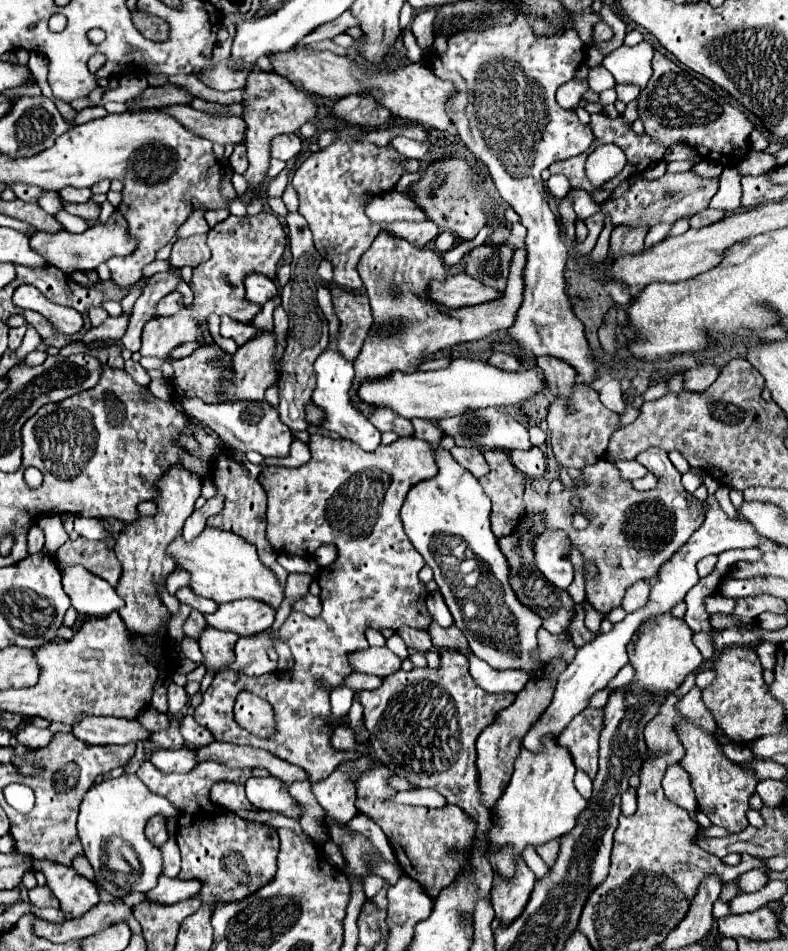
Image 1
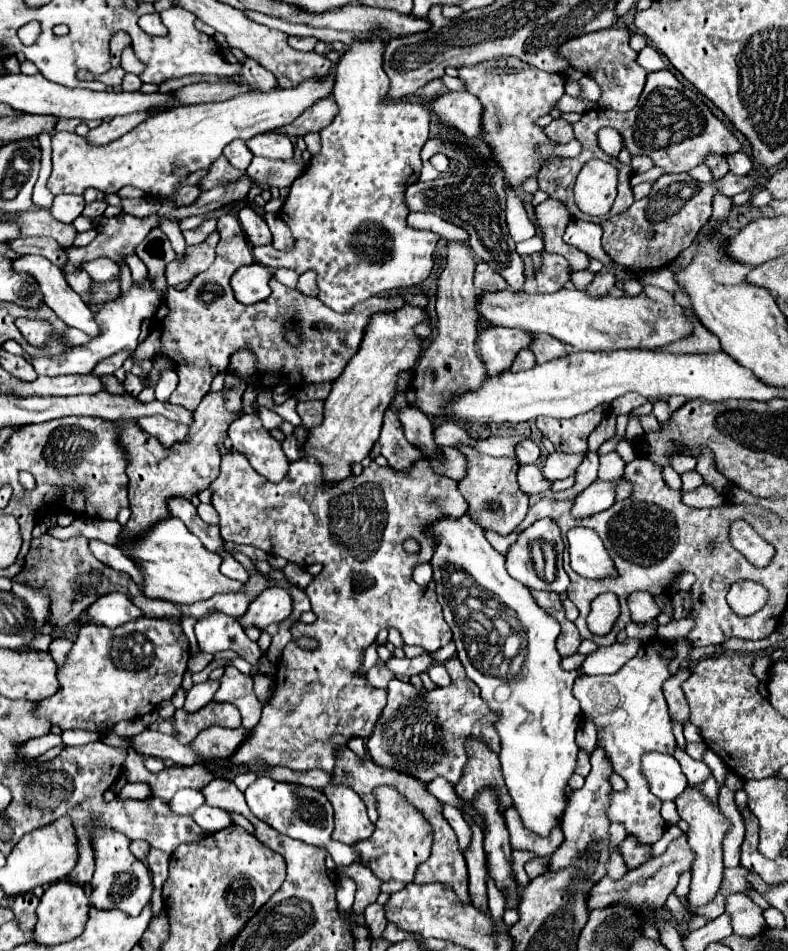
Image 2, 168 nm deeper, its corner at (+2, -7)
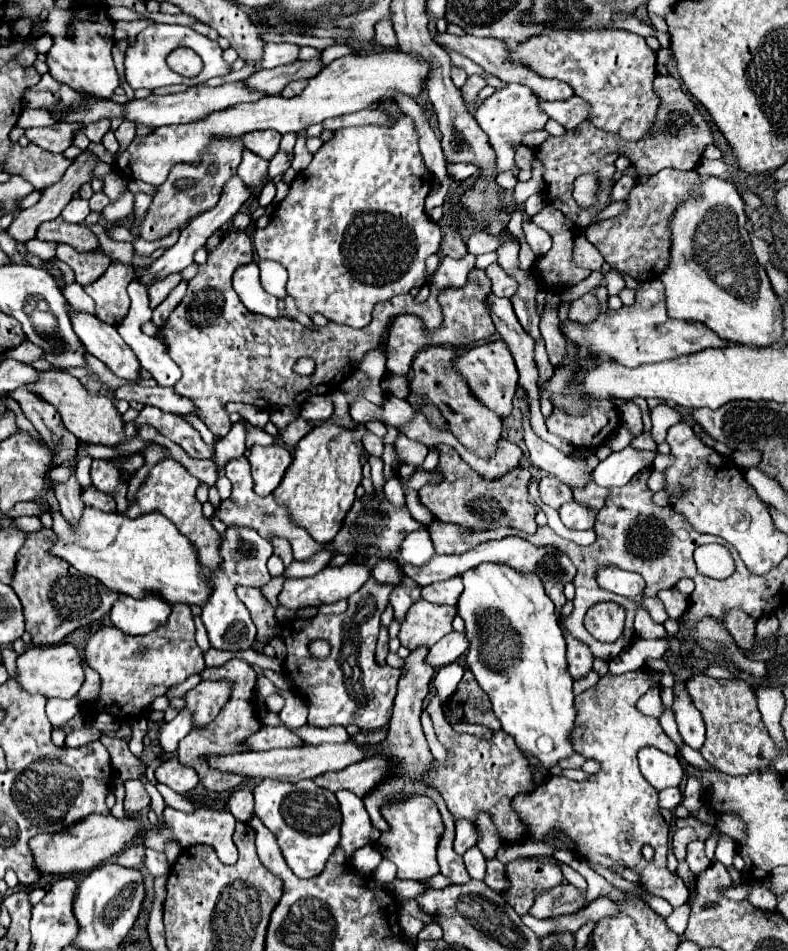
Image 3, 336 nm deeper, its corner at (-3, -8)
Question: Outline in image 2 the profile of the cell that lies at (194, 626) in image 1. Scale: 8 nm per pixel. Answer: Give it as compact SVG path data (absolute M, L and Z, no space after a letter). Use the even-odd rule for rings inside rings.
M42 535L40 539L32 539L30 553L26 555L24 569L16 575L16 579L30 583L34 587L46 587L52 597L52 615L50 623L56 627L64 627L72 621L76 621L98 597L120 591L124 593L140 611L144 611L146 617L152 619L168 619L176 625L180 625L180 609L174 603L164 603L164 599L148 599L138 585L132 581L128 573L116 571L104 563L100 563L88 549L88 539L86 537L72 537L68 541L54 539L50 535Z

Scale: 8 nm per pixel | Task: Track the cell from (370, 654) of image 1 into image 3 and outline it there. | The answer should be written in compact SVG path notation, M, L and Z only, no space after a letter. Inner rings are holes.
M453 630L453 632L445 634L437 644L431 646L429 656L427 656L427 662L429 662L433 668L441 668L441 666L453 664L467 648L469 648L467 634Z

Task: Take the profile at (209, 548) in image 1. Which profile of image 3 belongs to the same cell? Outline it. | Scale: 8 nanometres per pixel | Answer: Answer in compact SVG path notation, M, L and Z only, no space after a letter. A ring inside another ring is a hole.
M45 506L45 512L51 514L51 530L57 536L57 542L49 550L53 556L65 560L85 576L93 576L103 582L109 590L141 598L145 592L157 592L169 604L203 604L211 586L207 586L199 576L209 572L199 564L193 544L177 532L175 524L165 520L161 512L141 514L137 518L127 518L117 512L101 512L97 508L85 506L79 524L69 524L59 510Z

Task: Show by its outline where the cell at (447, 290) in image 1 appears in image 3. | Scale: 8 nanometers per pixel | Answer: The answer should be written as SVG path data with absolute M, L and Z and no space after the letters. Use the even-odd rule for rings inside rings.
M647 280L637 286L637 300L633 306L623 306L621 310L607 314L599 314L597 320L589 326L573 324L567 320L563 332L569 340L573 340L581 350L595 352L599 356L611 356L619 364L627 368L637 368L641 364L663 362L671 358L679 358L685 354L695 354L705 348L725 348L729 340L721 340L713 330L705 328L701 322L691 320L675 320L667 314L665 306L665 290L661 280Z

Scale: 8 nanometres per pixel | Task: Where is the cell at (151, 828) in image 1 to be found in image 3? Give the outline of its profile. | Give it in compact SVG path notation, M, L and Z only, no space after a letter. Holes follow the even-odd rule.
M129 846L121 854L117 854L113 858L113 862L115 864L121 864L125 868L137 868L137 866L141 866L143 858L145 858L145 848L143 846Z

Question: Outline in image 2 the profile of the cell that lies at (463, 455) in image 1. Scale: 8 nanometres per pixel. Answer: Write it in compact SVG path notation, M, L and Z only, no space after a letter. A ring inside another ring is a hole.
M442 446L441 451L444 451L444 459L436 461L436 471L428 463L428 459L420 459L420 463L414 463L408 475L404 475L402 471L392 471L392 467L380 467L376 463L370 463L368 467L362 469L360 475L352 473L346 477L346 481L340 481L338 485L324 479L322 467L314 457L304 457L290 463L286 477L280 483L268 483L268 479L256 473L250 467L248 459L238 451L232 449L232 453L222 455L220 475L210 485L212 505L220 513L222 539L236 543L252 543L270 555L278 555L302 567L308 567L312 563L324 565L322 573L316 575L310 587L306 589L306 593L310 593L310 603L318 619L312 625L294 623L290 627L292 641L284 647L282 659L278 663L274 679L276 687L268 703L264 703L262 707L262 719L252 729L252 739L248 739L244 747L238 747L236 755L230 755L232 763L242 765L250 761L262 761L272 767L280 765L298 771L322 769L332 773L340 749L344 749L352 737L362 739L370 737L372 727L386 703L386 689L372 687L366 681L366 677L354 677L362 665L364 651L376 641L378 631L398 629L406 645L422 645L430 653L444 647L452 639L452 631L444 621L442 607L436 601L436 593L428 593L412 579L414 567L418 563L428 563L432 559L434 543L430 543L432 539L422 533L424 523L430 523L432 519L438 519L442 515L460 517L468 509L468 503L458 491L458 481L466 475L466 459L452 447ZM406 539L416 539L420 551L398 553L396 547L404 547ZM300 637L314 639L318 643L314 651L302 649L296 643L296 639Z

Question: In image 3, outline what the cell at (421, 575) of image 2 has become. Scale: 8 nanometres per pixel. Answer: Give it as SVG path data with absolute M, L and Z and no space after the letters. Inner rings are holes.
M419 528L417 532L411 532L401 544L403 560L415 566L427 564L433 554L435 550L433 550L433 542L429 536L429 528Z

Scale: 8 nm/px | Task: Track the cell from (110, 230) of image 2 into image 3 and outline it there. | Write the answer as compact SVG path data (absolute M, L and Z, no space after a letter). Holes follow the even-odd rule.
M279 150L277 156L273 156L273 160L269 162L269 178L271 178L271 180L273 180L273 178L279 180L279 178L285 174L285 170L291 166L291 162L293 162L293 156L289 156L287 152Z

